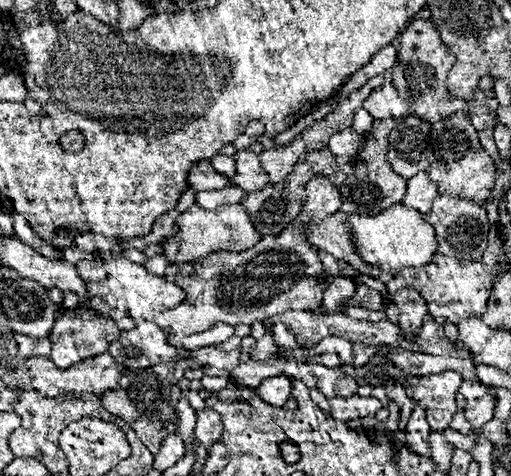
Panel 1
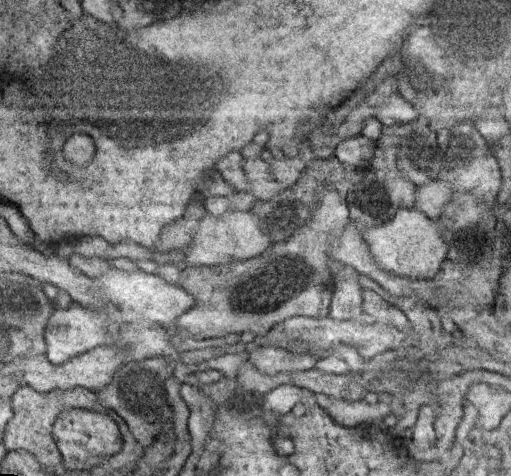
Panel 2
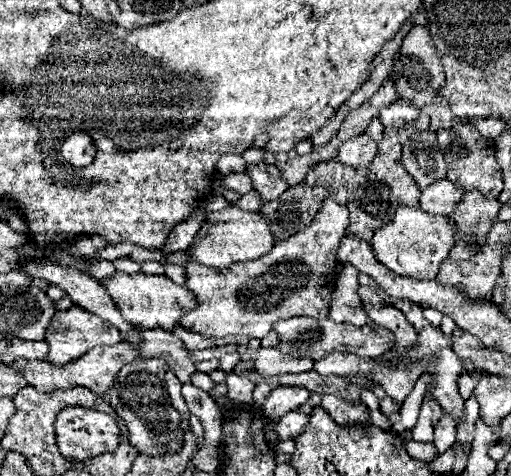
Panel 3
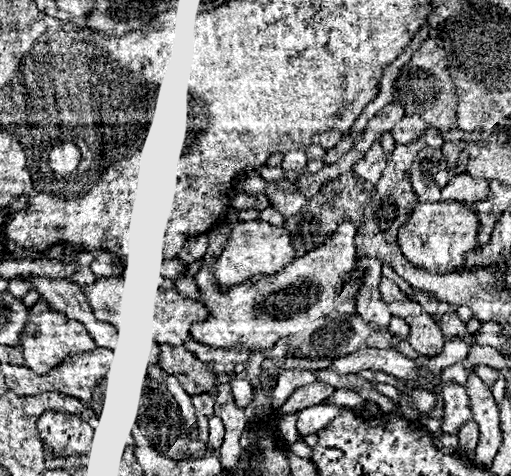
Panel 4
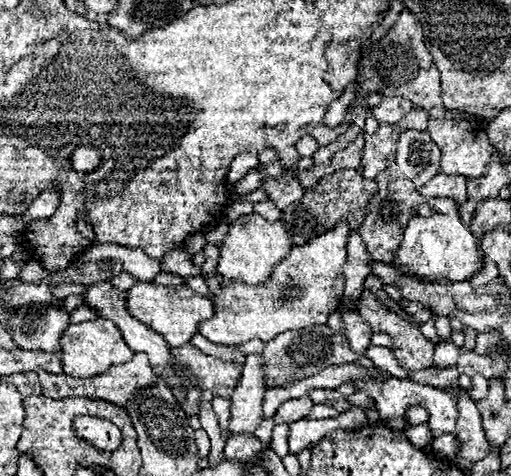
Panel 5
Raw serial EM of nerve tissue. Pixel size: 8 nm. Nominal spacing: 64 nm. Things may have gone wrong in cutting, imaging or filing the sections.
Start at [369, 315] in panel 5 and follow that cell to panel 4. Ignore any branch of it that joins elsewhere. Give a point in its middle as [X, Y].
[425, 336]

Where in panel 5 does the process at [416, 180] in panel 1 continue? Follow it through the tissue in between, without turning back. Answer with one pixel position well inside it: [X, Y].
[440, 187]

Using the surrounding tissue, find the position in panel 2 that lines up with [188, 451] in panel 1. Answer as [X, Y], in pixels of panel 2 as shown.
[181, 445]

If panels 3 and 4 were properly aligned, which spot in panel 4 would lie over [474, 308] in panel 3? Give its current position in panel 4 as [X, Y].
[490, 301]

